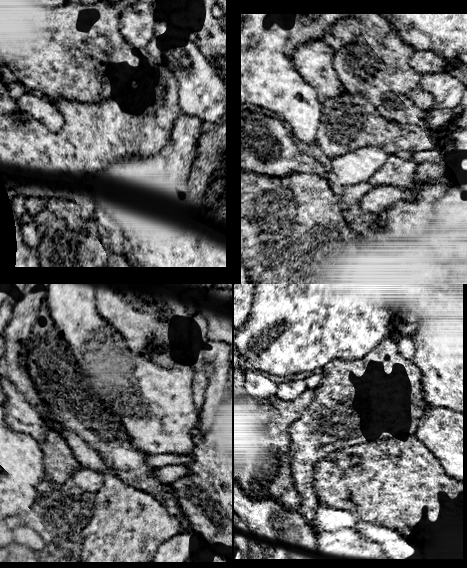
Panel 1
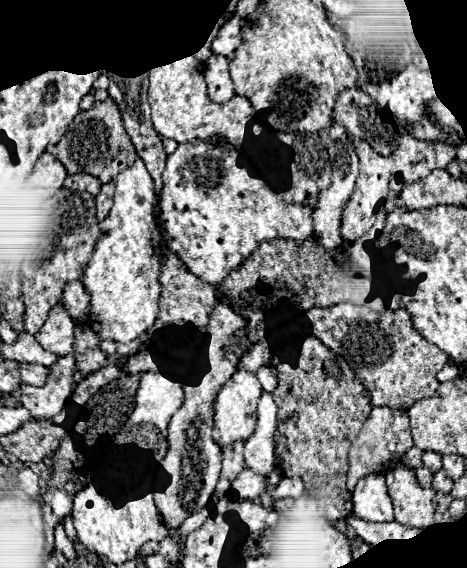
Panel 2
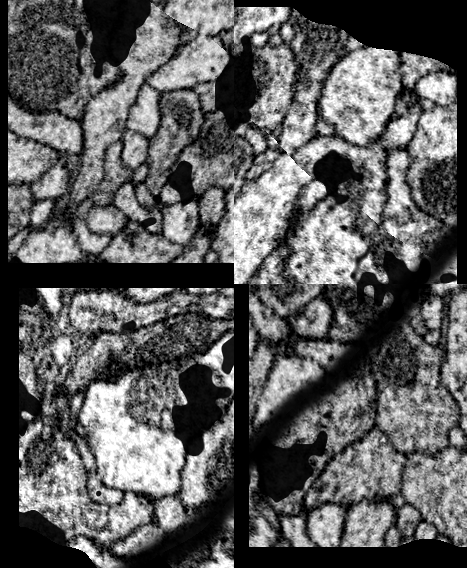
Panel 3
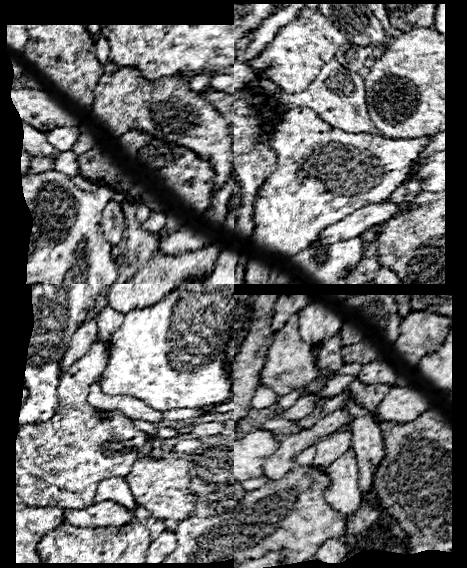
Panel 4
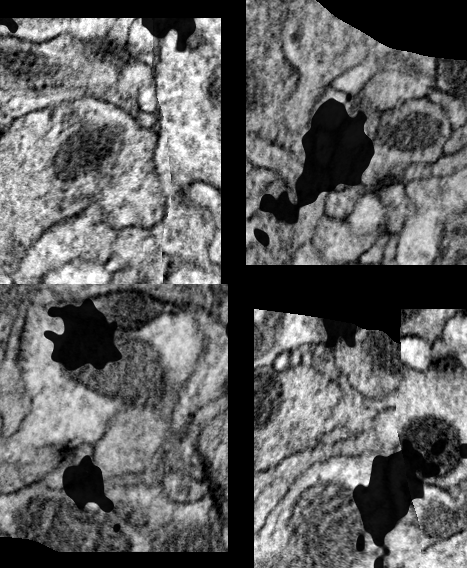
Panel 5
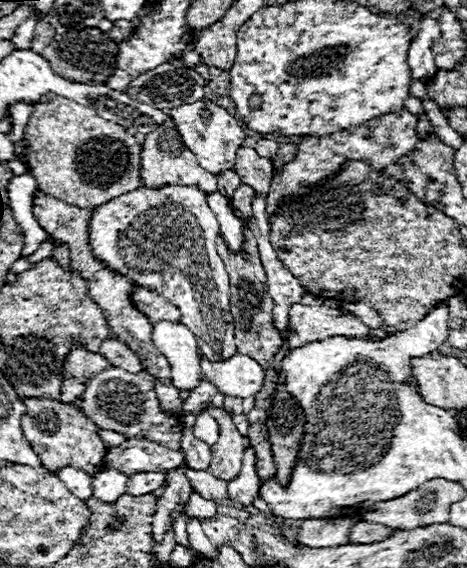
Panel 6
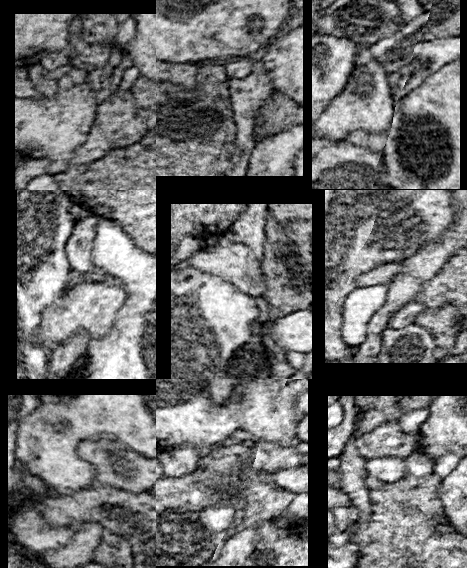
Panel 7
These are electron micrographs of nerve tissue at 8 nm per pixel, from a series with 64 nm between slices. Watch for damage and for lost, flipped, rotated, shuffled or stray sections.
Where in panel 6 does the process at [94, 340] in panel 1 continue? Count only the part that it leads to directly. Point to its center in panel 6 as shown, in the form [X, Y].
[376, 444]

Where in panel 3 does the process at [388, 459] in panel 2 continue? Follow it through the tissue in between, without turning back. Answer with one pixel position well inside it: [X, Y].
[374, 468]

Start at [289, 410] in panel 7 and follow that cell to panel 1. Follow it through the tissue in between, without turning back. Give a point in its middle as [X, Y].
[22, 417]

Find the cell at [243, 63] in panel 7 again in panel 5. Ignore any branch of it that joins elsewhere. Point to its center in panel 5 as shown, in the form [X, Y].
[146, 96]

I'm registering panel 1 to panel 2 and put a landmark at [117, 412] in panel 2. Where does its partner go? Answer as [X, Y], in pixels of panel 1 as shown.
[57, 354]

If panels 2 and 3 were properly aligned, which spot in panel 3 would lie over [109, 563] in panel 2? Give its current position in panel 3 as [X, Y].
[97, 479]

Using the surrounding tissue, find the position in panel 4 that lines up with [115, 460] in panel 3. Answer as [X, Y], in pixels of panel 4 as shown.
[126, 382]

